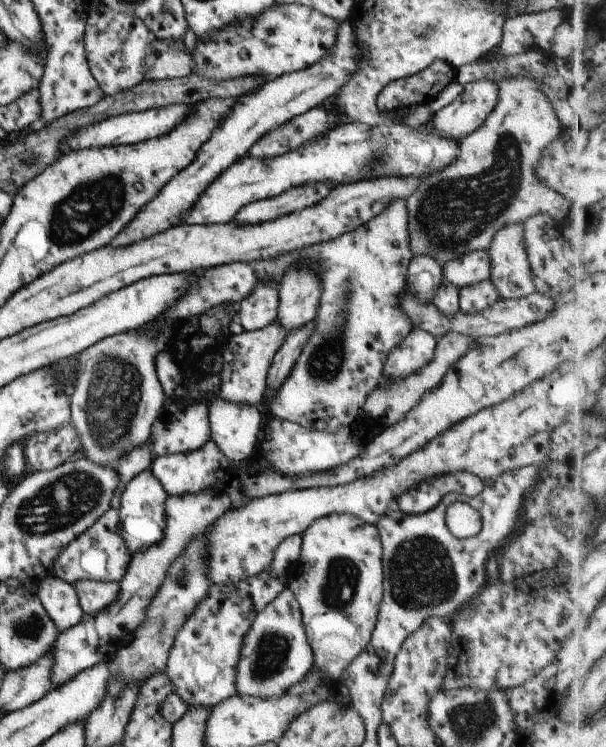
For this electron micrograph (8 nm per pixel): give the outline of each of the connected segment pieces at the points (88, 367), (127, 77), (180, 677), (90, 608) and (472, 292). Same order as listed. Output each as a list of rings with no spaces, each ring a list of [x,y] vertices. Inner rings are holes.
[[[175,324],[164,331],[148,329],[121,333],[90,346],[76,356],[77,380],[70,392],[71,426],[78,434],[85,458],[100,467],[116,467],[118,460],[131,449],[149,445],[156,418],[165,406],[165,393],[158,381],[155,359],[161,351],[170,350]]]
[[[101,1],[89,9],[84,38],[85,54],[90,73],[101,92],[104,96],[115,96],[142,84],[145,80],[145,59],[157,37],[138,16],[114,11]]]
[[[269,568],[254,577],[245,577],[236,583],[228,585],[211,584],[209,594],[203,602],[195,609],[195,612],[186,620],[185,626],[178,632],[174,645],[169,653],[165,676],[171,683],[173,692],[186,704],[187,708],[212,709],[220,702],[237,694],[235,677],[237,674],[237,663],[243,644],[243,637],[250,629],[254,618],[270,603],[276,596],[285,590],[287,580],[272,578]]]
[[[85,579],[74,584],[79,604],[86,615],[95,616],[117,602],[121,587],[119,583]]]
[[[490,280],[459,290],[459,310],[466,315],[476,315],[492,307],[500,296]]]

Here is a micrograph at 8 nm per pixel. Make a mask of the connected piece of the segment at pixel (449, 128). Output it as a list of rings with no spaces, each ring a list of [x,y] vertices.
[[[474,81],[464,84],[464,92],[433,114],[432,126],[442,137],[458,142],[479,130],[499,100],[499,84]]]

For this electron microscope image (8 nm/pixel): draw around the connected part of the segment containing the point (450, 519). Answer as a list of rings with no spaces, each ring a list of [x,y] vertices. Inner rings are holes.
[[[457,501],[446,510],[445,524],[455,538],[466,539],[481,530],[481,514]]]

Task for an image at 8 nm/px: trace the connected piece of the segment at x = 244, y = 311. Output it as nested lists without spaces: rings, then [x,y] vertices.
[[[261,283],[238,305],[237,319],[245,332],[255,332],[277,320],[278,283]]]

